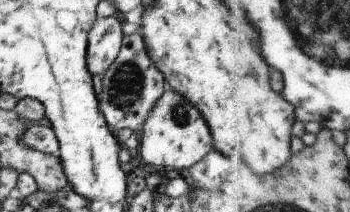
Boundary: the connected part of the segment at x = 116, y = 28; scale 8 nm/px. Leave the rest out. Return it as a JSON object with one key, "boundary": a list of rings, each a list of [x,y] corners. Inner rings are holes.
{"boundary":[[[97,18],[88,33],[86,49],[89,73],[104,76],[115,62],[122,46],[124,35],[122,23],[115,18]]]}

